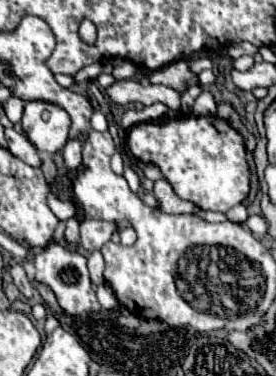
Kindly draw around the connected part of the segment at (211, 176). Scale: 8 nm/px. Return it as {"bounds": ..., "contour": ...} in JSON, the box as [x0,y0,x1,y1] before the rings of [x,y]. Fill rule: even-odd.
{"bounds":[129,116,249,212],"contour":[[[185,116],[175,122],[147,122],[129,132],[129,150],[143,162],[153,162],[173,186],[175,194],[201,210],[227,212],[249,194],[249,166],[243,138],[221,118]]]}

